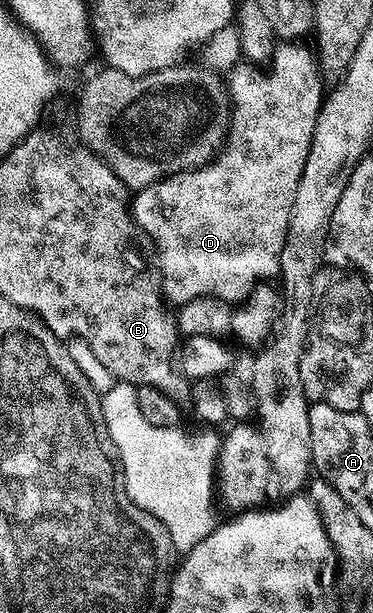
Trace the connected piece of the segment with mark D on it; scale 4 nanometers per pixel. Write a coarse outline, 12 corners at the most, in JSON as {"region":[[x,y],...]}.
{"region":[[316,57],[230,70],[215,160],[134,193],[163,295],[279,275],[325,97]]}

